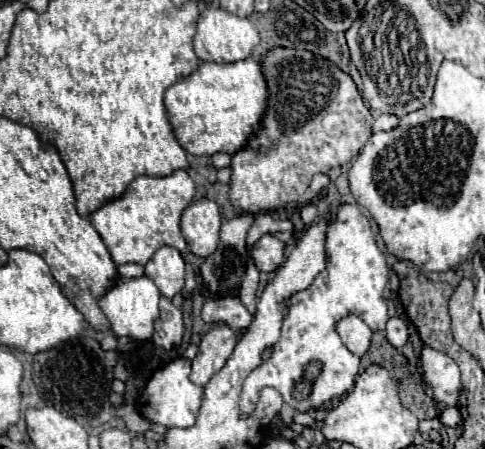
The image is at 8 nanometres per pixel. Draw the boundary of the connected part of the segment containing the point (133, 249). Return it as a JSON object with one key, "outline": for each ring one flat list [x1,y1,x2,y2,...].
{"outline":[[174,171,172,175,166,175,166,177,142,175,128,185,128,189,122,197,114,199,114,201,106,203,104,207,100,207,98,211,94,211,90,215,90,221,96,227,96,231,100,233,102,241,106,243,106,247,112,255,112,261,116,265,122,265,122,263,146,265,146,261,162,245,170,245,170,247,178,249,182,253,182,257,186,259,188,283,186,283,184,295,188,295,188,293,192,293,192,289,196,289,196,273,194,273,194,267,190,265,186,241,180,233,180,217,182,217,182,211,192,203,194,195,196,195,196,187,186,171]]}

